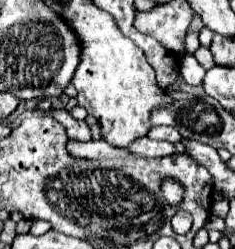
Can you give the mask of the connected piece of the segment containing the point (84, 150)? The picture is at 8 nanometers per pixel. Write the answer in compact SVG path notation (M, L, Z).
M68 139L68 153L72 153L78 159L120 159L120 157L130 155L126 149L112 147L110 143L104 143L102 139L100 141L86 141L86 143Z

